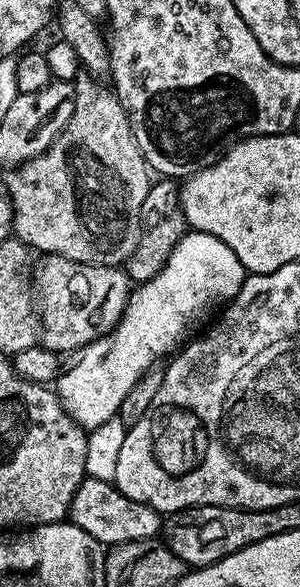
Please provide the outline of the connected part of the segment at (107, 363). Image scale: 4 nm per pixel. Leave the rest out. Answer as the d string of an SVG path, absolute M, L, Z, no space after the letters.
M188 231L174 247L162 269L152 279L144 284L137 284L131 290L124 314L120 316L116 326L105 337L83 345L71 358L72 366L69 369L67 366L56 378L54 388L56 396L64 404L64 410L71 413L72 418L85 431L94 430L111 417L117 416L126 395L134 391L138 379L153 372L154 367L159 366L156 364L160 360L163 362L169 355L175 354L197 332L195 329L204 320L207 322L217 310L233 301L245 276L243 263L238 259L238 255L234 255L234 251L230 251L226 243L222 243L222 239L209 233Z

